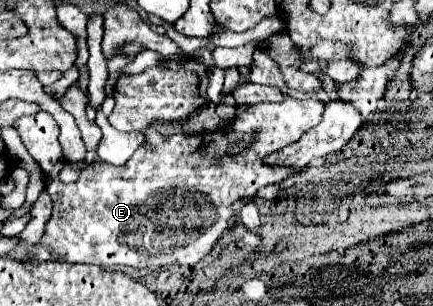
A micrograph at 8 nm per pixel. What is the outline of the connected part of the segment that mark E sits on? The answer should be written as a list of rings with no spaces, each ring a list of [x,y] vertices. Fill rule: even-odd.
[[[284,92],[282,96],[284,96],[282,102],[262,102],[262,104],[244,104],[244,106],[238,106],[240,112],[236,114],[236,118],[234,118],[232,122],[226,124],[226,128],[222,130],[222,136],[216,136],[216,132],[214,132],[214,134],[206,134],[206,136],[200,136],[200,134],[196,134],[196,136],[188,136],[188,134],[168,136],[168,134],[156,134],[156,130],[146,128],[146,130],[144,130],[144,144],[134,152],[134,156],[132,156],[124,166],[116,168],[116,166],[110,166],[110,164],[102,162],[100,168],[88,168],[88,170],[84,170],[84,172],[80,174],[80,178],[78,178],[74,184],[64,184],[64,182],[58,180],[58,172],[60,172],[60,168],[64,166],[64,156],[60,154],[60,142],[58,142],[60,128],[58,128],[56,120],[52,118],[52,114],[40,110],[36,116],[20,118],[20,120],[16,122],[16,130],[18,130],[20,138],[22,138],[22,142],[24,142],[26,150],[28,150],[28,154],[40,164],[40,168],[42,168],[42,172],[44,172],[44,176],[46,176],[46,182],[48,182],[46,190],[48,190],[48,194],[50,194],[50,198],[52,198],[52,204],[54,204],[52,218],[50,218],[50,222],[46,224],[46,234],[44,234],[42,242],[36,244],[36,250],[34,250],[36,256],[30,258],[30,260],[32,260],[32,262],[58,260],[58,262],[82,262],[82,264],[96,264],[96,266],[132,266],[132,268],[160,268],[160,266],[168,266],[168,264],[196,264],[198,260],[202,260],[202,258],[212,250],[212,246],[216,244],[216,240],[226,232],[228,220],[232,218],[232,212],[228,210],[228,206],[232,206],[232,204],[238,202],[238,200],[252,198],[258,188],[262,188],[262,186],[266,186],[266,184],[278,184],[278,182],[282,182],[284,178],[288,178],[290,174],[294,174],[294,168],[292,168],[292,166],[268,166],[268,164],[264,162],[264,158],[266,158],[268,154],[272,154],[272,152],[278,152],[280,148],[284,148],[284,146],[288,146],[288,144],[300,140],[300,136],[302,136],[304,132],[308,132],[310,128],[314,128],[314,126],[320,122],[320,118],[322,118],[324,102],[322,102],[322,100],[316,100],[316,98],[310,98],[310,100],[296,100],[296,98],[292,98],[290,94],[286,94],[286,92]],[[246,136],[254,136],[254,142],[248,144],[248,148],[242,148],[238,154],[228,156],[228,148],[230,148],[234,142],[238,142],[238,140],[242,140],[242,138],[246,138]]]

